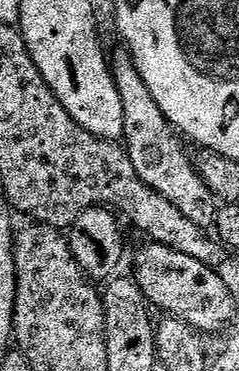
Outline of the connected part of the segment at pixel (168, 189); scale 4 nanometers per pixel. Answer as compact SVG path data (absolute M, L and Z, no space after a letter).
M126 48L118 49L110 51L109 65L113 80L117 84L117 93L121 96L121 108L125 111L122 141L125 143L129 160L133 160L137 176L145 180L148 188L165 196L169 204L177 204L177 208L181 208L181 212L185 212L185 216L193 220L193 224L208 229L219 216L219 204L215 194L195 169L192 155L187 155L187 150L183 147L184 139L171 125L165 112L157 108L157 100L153 100L153 92L149 92L145 80L141 80L141 72L137 72L137 64L131 51Z

